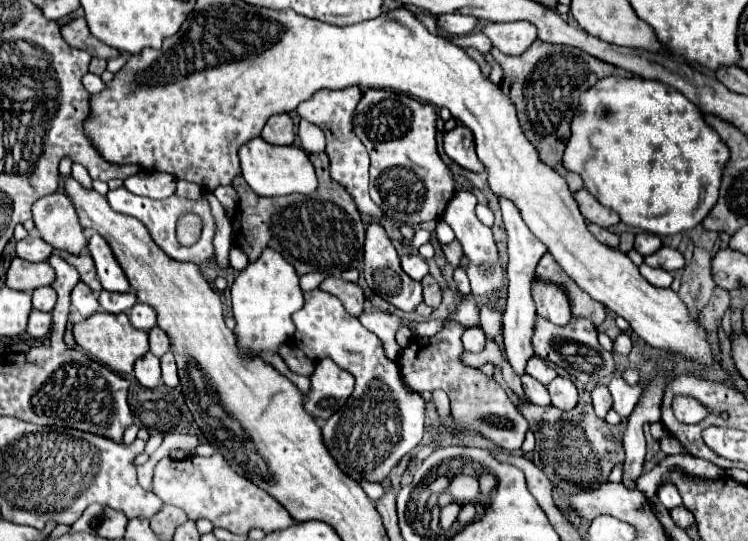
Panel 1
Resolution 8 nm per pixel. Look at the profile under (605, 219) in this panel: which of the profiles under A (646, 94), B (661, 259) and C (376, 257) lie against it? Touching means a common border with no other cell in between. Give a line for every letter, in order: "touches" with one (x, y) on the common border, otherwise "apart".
A: touches (601, 203)
B: apart
C: apart

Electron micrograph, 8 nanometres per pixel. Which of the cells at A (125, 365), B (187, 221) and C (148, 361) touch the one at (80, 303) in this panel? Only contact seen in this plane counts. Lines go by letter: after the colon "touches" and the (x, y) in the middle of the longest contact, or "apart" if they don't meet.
A: touches (92, 313)
B: apart
C: apart

